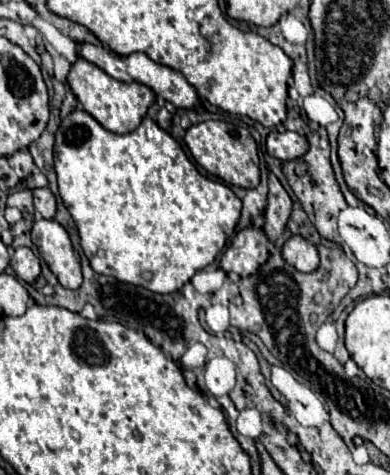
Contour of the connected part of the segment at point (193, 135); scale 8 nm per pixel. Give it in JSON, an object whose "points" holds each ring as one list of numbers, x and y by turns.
{"points":[[208,120,186,130,184,142,192,154,192,158,212,176,220,178,228,186,242,186,242,188,256,188,260,184,260,170,258,170,258,146,252,138,250,130,238,124,222,122,222,120]]}

